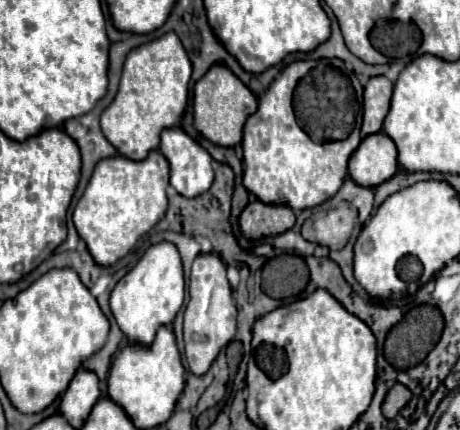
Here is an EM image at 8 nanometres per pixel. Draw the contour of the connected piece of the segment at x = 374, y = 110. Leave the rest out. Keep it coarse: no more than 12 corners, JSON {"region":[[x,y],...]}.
{"region":[[384,75],[364,87],[364,137],[382,131],[394,83]]}

